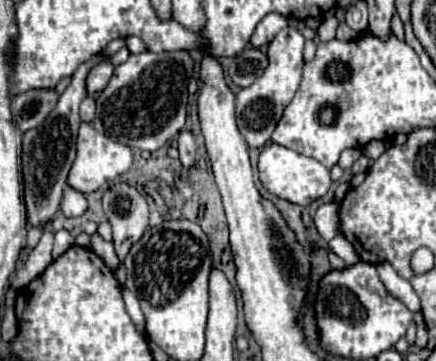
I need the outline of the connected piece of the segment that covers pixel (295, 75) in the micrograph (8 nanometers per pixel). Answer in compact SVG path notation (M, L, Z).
M292 25L284 27L268 45L268 67L264 69L264 75L260 75L260 79L256 79L250 87L242 89L236 95L238 129L250 147L258 149L270 141L270 135L278 125L284 107L292 101L294 93L298 91L302 81L302 69L304 69L302 51L304 51L302 33Z

